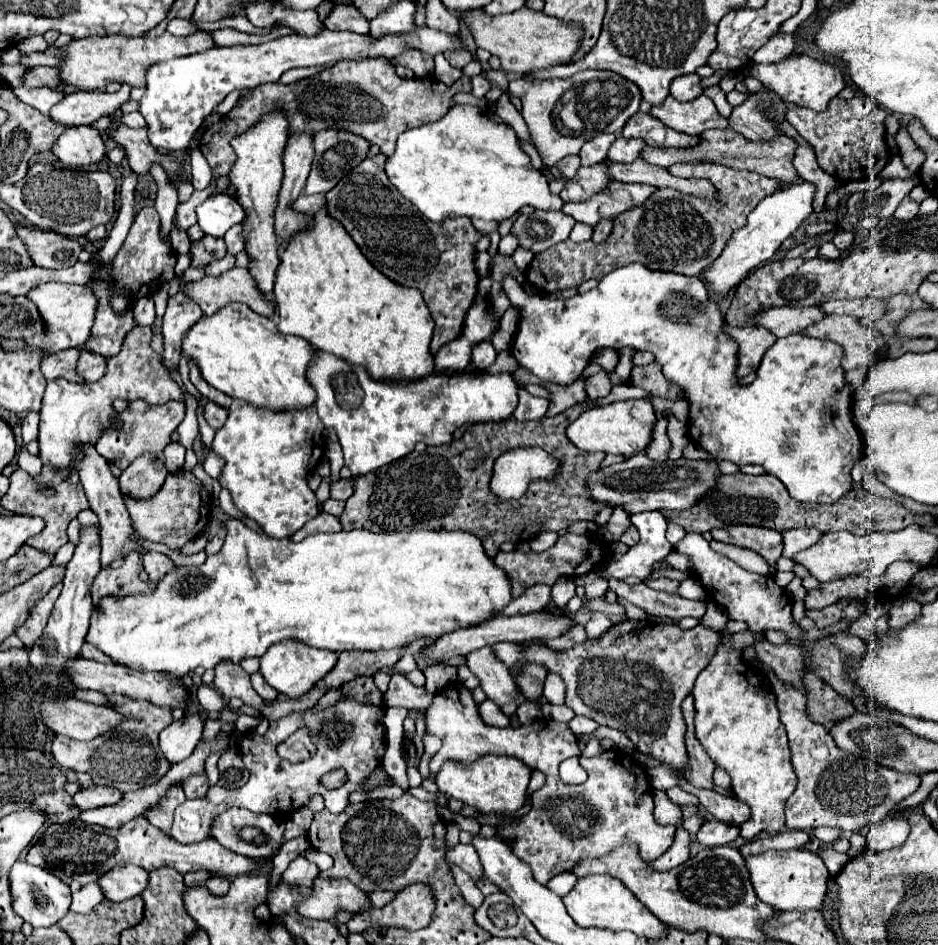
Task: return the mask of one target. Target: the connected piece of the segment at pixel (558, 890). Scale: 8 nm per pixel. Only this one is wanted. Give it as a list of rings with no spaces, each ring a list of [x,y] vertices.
[[[565,872],[565,874],[559,874],[553,880],[549,880],[547,888],[559,896],[565,896],[575,888],[575,884],[577,884],[577,876],[573,876],[571,872]]]

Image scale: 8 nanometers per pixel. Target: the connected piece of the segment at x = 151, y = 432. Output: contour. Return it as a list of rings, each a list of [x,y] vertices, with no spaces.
[[[133,400],[129,410],[125,410],[121,414],[121,420],[125,422],[123,430],[105,434],[97,442],[97,452],[103,454],[103,458],[107,458],[111,464],[115,464],[121,470],[125,470],[137,456],[141,456],[145,452],[157,456],[165,464],[163,450],[171,444],[171,436],[173,436],[175,428],[183,422],[183,418],[185,418],[185,404],[183,402],[171,400],[167,404],[157,406],[157,404],[147,404],[145,400]]]

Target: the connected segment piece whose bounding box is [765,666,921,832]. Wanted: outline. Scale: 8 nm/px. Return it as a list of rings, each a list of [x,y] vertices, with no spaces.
[[[769,666],[765,668],[765,678],[777,696],[781,722],[785,724],[789,736],[791,764],[797,774],[797,788],[785,808],[789,830],[795,828],[809,832],[819,826],[837,826],[845,832],[853,832],[869,824],[873,826],[919,788],[921,776],[893,772],[873,760],[865,760],[863,756],[853,756],[837,748],[827,728],[805,720],[805,696],[799,690],[781,682]]]

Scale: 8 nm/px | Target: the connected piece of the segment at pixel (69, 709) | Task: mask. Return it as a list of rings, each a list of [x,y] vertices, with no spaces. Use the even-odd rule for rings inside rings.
[[[77,698],[45,702],[41,706],[45,724],[55,732],[75,740],[93,740],[121,724],[121,714],[109,706],[89,704]]]

